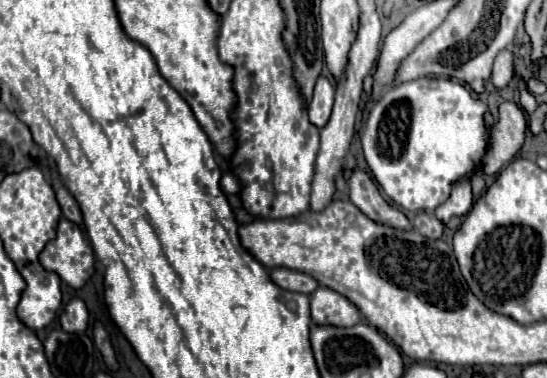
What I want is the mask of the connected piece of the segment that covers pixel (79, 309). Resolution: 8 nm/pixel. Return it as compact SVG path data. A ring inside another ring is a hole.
M73 298L59 314L59 322L65 332L83 332L89 322L89 314L87 314L83 300Z

